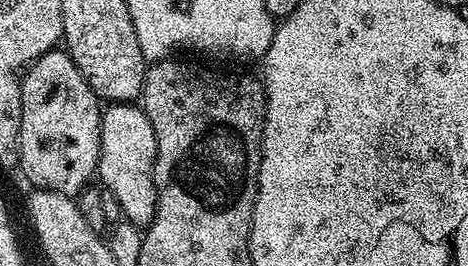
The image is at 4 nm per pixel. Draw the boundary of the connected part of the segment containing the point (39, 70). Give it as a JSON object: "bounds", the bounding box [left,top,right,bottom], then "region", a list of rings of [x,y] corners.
{"bounds":[19,49,101,197],"region":[[[52,49],[38,56],[26,68],[21,79],[23,88],[23,112],[19,134],[19,167],[32,183],[31,187],[55,191],[70,197],[78,196],[84,187],[96,178],[99,165],[99,121],[101,100],[87,84],[85,77],[63,49]]]}

